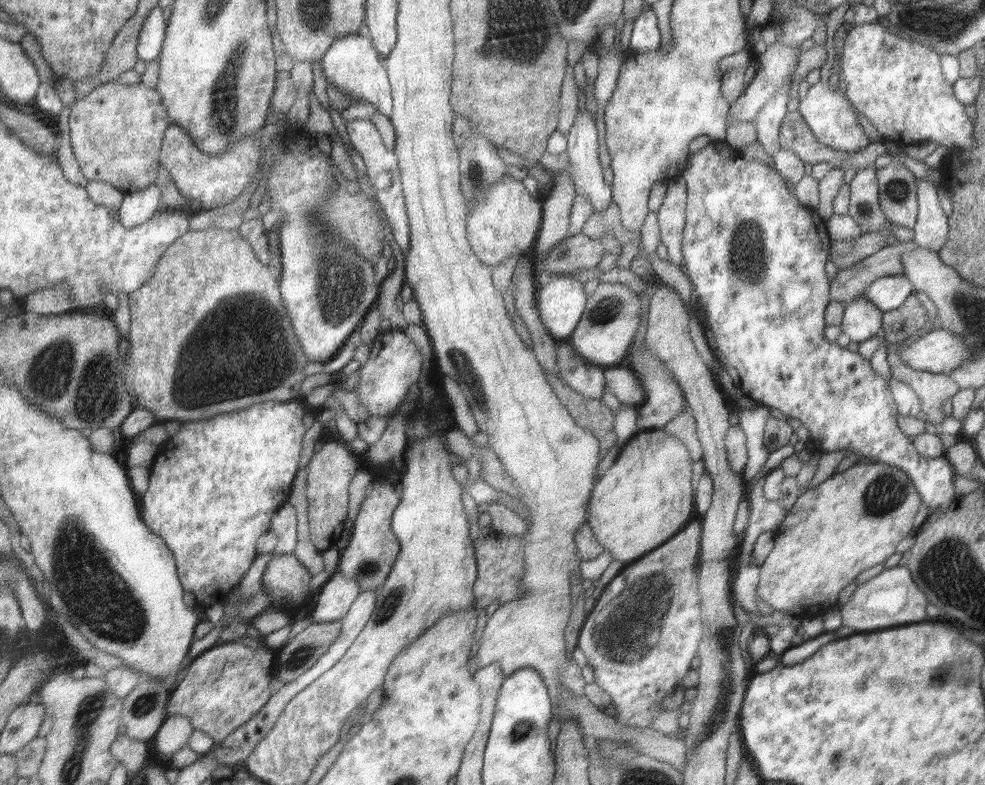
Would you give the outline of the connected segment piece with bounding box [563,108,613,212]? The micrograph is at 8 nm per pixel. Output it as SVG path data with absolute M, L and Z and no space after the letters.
M587 108L586 112L580 110L580 116L578 116L578 120L569 134L567 152L570 152L570 165L563 171L570 172L570 176L574 178L574 182L578 186L579 194L584 194L592 200L595 212L604 212L613 203L612 189L604 182L604 169L600 165L600 158L598 157L598 131L596 130L595 119L592 118L592 114Z

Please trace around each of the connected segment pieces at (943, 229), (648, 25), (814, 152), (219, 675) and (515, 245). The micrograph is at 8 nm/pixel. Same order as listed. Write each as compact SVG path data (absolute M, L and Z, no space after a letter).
M922 178L918 179L916 196L918 197L918 217L914 231L914 243L917 246L940 252L948 240L949 218L939 205L936 185Z
M651 7L650 10L636 17L633 25L630 38L630 49L633 52L654 52L660 48L662 44L661 30L658 27L656 12Z
M798 111L788 112L784 117L780 142L782 149L794 151L805 163L814 165L826 162L832 169L840 169L853 153L838 151L822 144Z
M242 642L217 643L200 654L185 670L184 678L173 691L169 716L184 714L197 729L223 743L264 710L275 695L272 692L274 680L270 677L270 665L280 655L279 651L268 645L251 648Z
M512 175L502 177L482 197L478 206L471 208L470 204L469 236L471 237L472 246L480 259L488 266L495 267L518 253L528 253L532 248L535 248L540 233L543 230L545 220L544 204L545 202L540 202L538 197L530 192L528 185L523 180L518 180L518 178L512 177Z

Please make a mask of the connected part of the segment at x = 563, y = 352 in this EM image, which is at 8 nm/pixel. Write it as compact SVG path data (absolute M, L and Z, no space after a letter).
M558 339L558 363L560 363L560 376L572 388L578 390L588 398L602 398L607 381L601 365L594 364L584 358L573 343L568 344Z

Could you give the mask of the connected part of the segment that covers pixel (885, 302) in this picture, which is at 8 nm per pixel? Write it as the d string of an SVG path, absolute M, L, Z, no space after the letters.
M904 274L876 278L864 289L861 296L868 298L882 312L894 310L916 292L910 279Z

